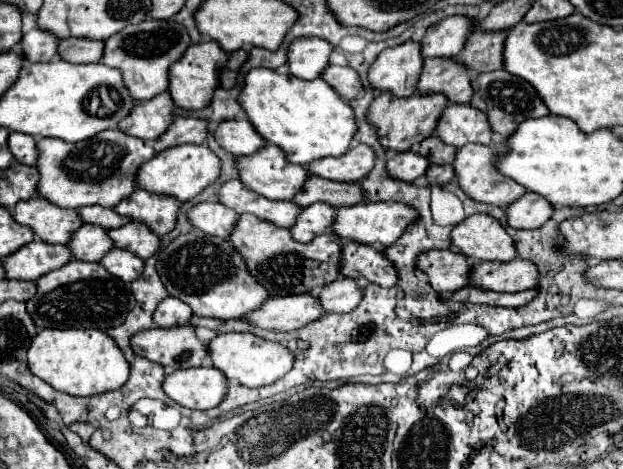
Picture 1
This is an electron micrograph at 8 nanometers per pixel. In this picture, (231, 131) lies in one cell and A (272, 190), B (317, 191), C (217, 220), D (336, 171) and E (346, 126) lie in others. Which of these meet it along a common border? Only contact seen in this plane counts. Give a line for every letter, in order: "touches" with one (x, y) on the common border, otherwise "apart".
A: touches (252, 153)
B: apart
C: apart
D: apart
E: touches (255, 129)

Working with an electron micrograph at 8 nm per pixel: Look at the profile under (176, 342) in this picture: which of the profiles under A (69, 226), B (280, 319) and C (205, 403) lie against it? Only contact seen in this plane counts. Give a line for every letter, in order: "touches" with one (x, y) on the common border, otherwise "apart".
A: apart
B: apart
C: touches (184, 368)

